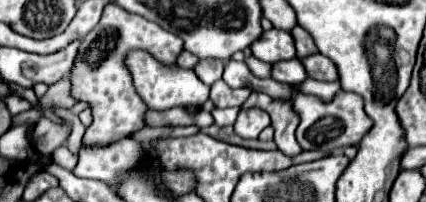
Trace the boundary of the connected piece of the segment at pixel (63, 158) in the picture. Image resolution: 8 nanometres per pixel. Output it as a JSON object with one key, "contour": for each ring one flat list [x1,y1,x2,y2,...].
{"contour":[[64,145,64,147,58,147,58,149,52,153,52,159,54,159,56,165,60,165,60,167,64,167,64,169,70,169,70,171,76,167,76,161,78,161,78,157,74,157,74,155,68,151,66,145]]}

